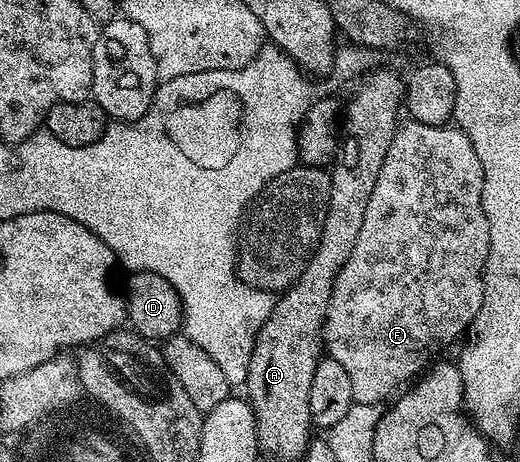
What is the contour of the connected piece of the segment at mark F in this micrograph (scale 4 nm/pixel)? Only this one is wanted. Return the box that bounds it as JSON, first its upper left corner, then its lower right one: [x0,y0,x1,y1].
[323,118,490,405]

